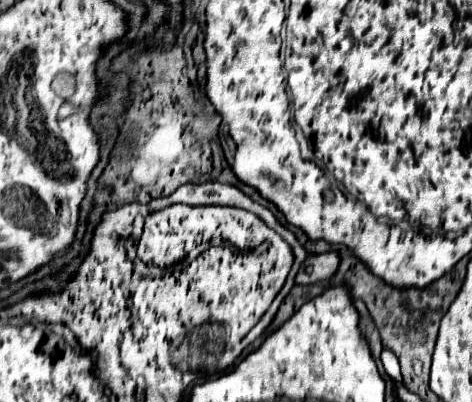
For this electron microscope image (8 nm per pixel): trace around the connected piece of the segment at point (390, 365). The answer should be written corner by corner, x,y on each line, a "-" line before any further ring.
384,348
382,350
380,359
387,375
397,383
402,383
403,381
400,378
403,377
401,374
399,361
396,355
391,350

